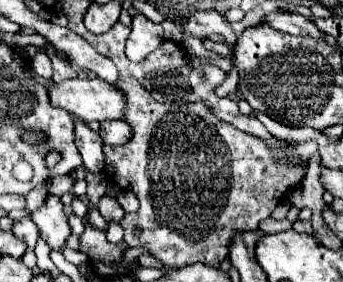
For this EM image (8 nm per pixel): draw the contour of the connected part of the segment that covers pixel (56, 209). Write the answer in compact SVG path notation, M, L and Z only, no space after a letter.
M47 193L43 205L31 213L31 219L39 227L41 237L49 243L51 249L61 249L65 245L65 239L69 237L71 229L59 197Z

